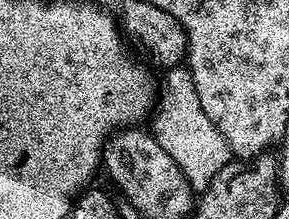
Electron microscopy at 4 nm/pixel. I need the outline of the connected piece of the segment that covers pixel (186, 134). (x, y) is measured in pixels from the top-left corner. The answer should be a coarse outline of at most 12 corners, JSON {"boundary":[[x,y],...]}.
{"boundary":[[190,70],[161,79],[149,131],[202,193],[231,147]]}

